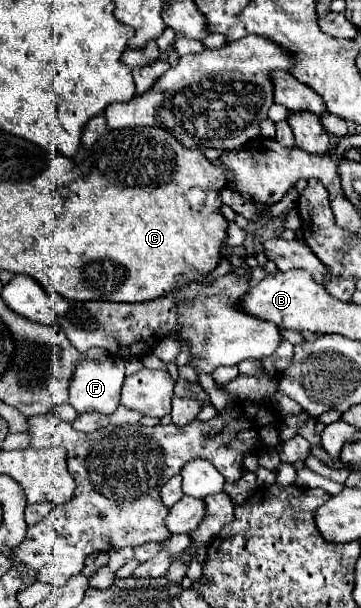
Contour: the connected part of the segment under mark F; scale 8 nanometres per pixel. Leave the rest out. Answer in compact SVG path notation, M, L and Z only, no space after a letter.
M107 357L103 361L81 361L75 369L75 377L69 387L69 403L79 413L95 411L101 415L111 415L119 405L123 379L125 379L125 361L117 357Z

